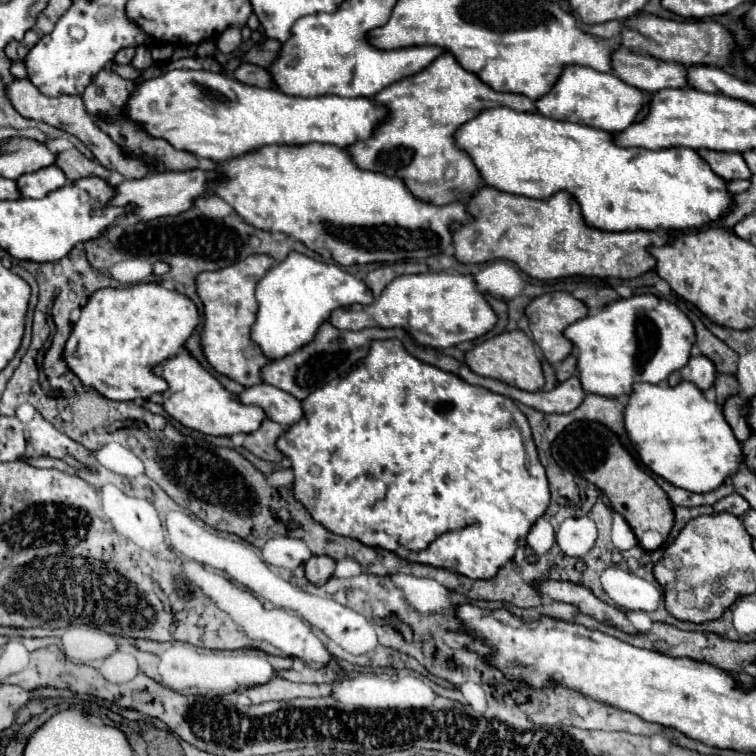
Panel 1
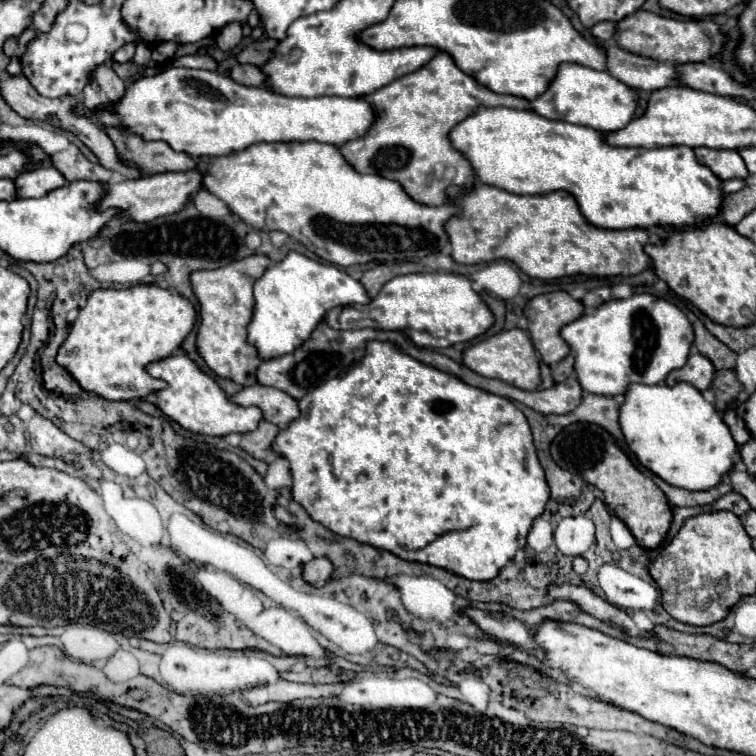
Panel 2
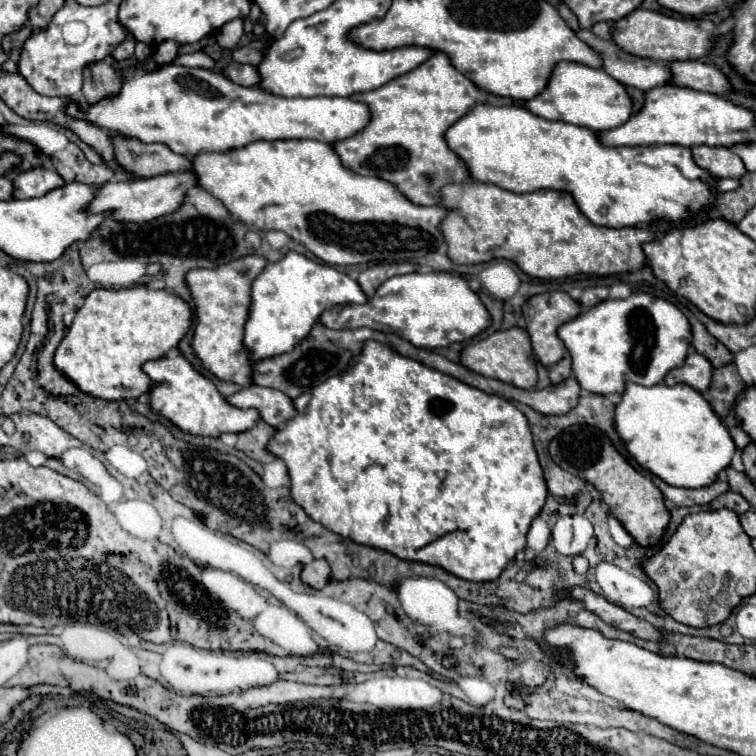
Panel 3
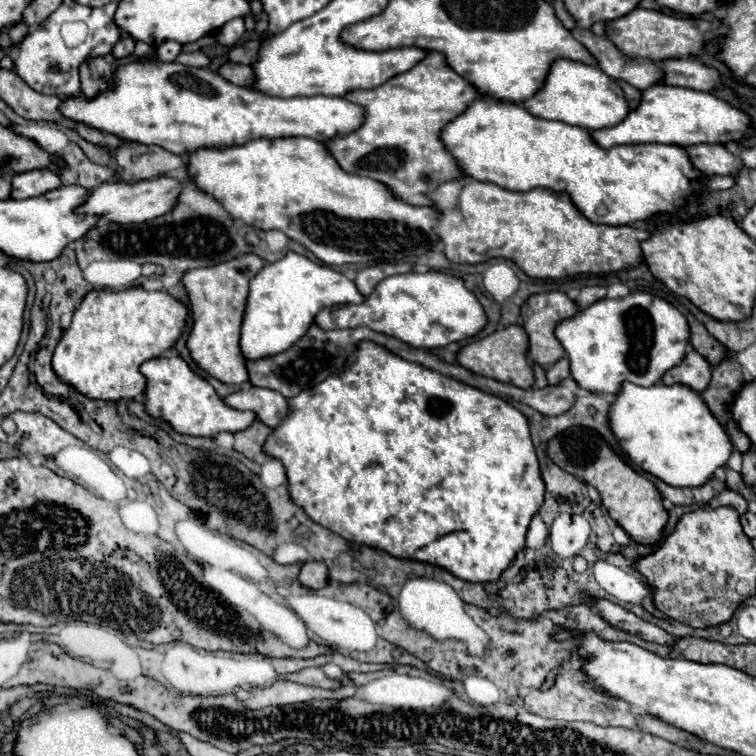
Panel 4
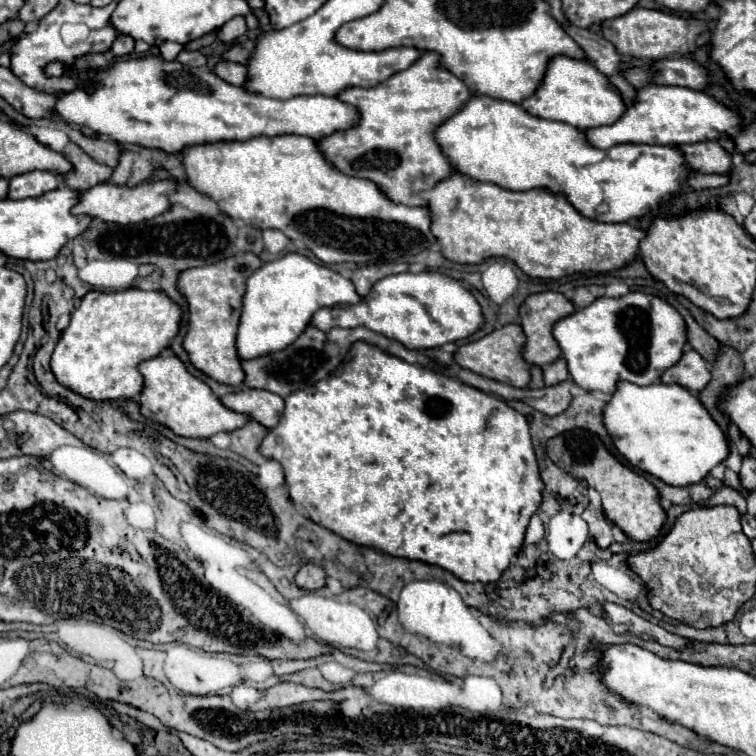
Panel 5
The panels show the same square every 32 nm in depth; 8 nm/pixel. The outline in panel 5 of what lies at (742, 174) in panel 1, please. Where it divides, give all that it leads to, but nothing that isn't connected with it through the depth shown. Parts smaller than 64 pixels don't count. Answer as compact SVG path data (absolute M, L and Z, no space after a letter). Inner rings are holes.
M700 142L680 146L688 164L702 174L728 174L732 170L732 154L718 142Z

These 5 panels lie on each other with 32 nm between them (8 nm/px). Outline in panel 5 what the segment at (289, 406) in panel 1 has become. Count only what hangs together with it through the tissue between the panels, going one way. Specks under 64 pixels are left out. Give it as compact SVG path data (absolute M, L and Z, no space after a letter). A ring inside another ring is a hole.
M244 388L240 392L226 394L220 400L234 412L250 414L256 422L264 424L266 428L274 428L284 414L284 398L270 390Z

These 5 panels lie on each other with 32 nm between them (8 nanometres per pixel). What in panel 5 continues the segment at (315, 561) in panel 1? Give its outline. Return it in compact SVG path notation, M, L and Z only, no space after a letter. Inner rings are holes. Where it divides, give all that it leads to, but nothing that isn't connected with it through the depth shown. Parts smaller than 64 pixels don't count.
M306 562L306 564L302 564L302 568L296 574L296 584L300 588L306 588L306 590L312 590L312 592L320 590L326 584L326 572L320 564Z

